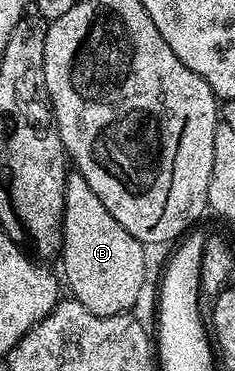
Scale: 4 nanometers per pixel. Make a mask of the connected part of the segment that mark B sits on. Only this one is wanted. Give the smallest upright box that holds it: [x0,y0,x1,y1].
[59,169,146,317]

